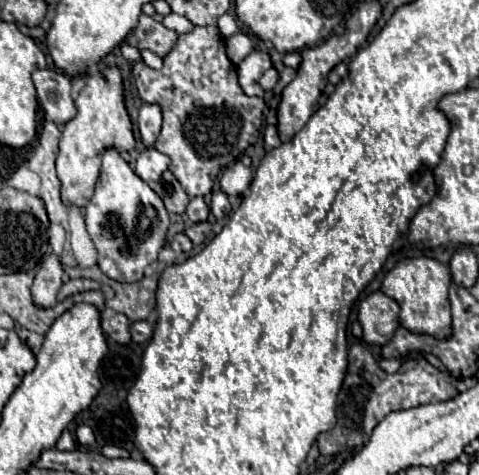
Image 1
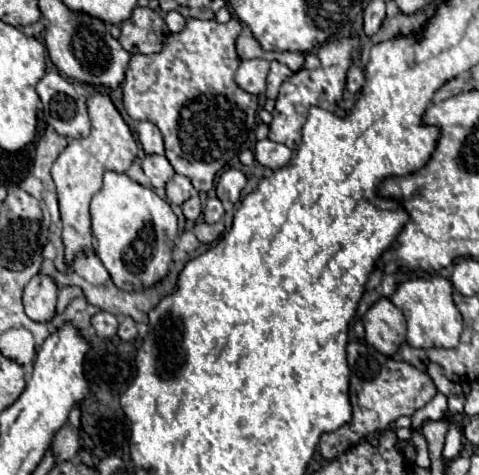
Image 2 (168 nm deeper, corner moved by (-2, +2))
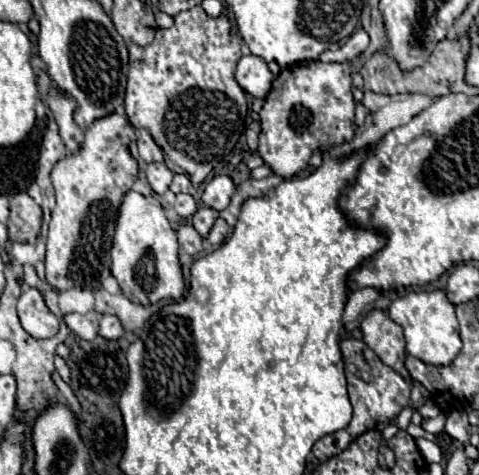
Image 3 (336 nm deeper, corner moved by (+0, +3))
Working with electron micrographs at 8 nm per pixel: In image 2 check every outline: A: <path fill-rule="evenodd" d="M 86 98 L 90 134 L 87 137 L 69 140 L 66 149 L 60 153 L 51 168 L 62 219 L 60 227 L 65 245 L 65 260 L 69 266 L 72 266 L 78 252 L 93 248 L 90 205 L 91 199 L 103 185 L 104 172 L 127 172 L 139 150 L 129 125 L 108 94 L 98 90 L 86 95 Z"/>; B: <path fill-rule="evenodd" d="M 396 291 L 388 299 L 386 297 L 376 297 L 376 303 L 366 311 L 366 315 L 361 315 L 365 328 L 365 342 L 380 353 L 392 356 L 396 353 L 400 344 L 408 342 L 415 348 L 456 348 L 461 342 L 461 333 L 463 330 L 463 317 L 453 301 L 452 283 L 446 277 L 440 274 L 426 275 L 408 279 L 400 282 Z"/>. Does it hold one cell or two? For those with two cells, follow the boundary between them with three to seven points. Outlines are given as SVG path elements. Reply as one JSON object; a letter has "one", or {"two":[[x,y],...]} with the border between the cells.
{"A":"one","B":{"two":[[389,300],[401,310],[406,324],[406,340]]}}

